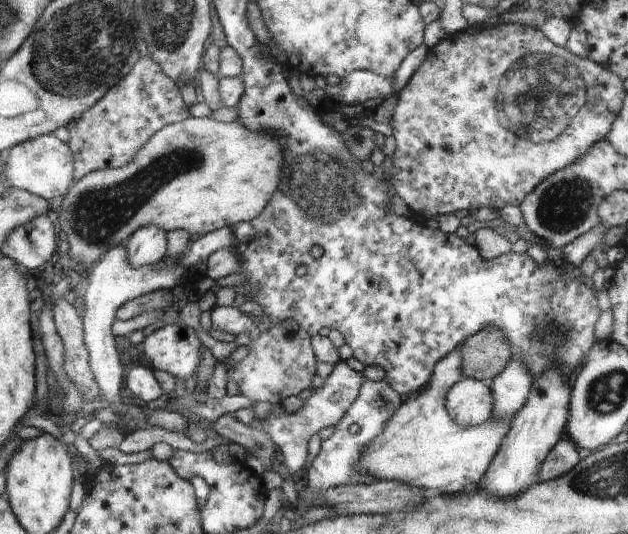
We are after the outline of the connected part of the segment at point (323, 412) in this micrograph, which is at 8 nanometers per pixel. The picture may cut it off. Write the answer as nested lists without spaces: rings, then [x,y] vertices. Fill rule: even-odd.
[[[343,360],[338,362],[331,375],[325,379],[324,385],[315,388],[305,398],[304,405],[293,414],[285,413],[284,405],[273,406],[270,417],[263,421],[261,429],[268,435],[276,449],[283,455],[283,465],[289,475],[304,472],[305,460],[308,455],[308,443],[313,435],[326,427],[334,427],[349,410],[349,407],[358,399],[361,385],[364,383],[364,375],[353,371]]]

